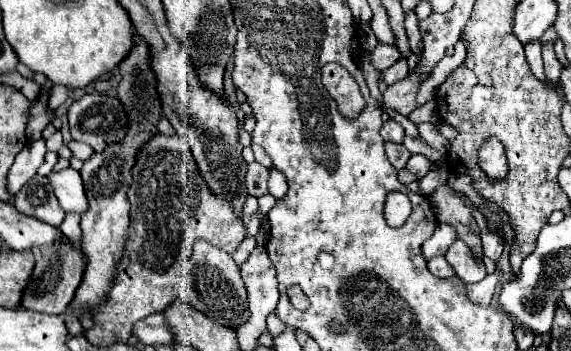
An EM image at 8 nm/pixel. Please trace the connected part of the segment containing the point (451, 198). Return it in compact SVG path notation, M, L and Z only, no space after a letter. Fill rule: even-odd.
M441 185L429 197L431 207L441 223L451 225L457 231L457 237L463 239L477 259L483 259L483 245L481 245L481 231L475 225L471 209L465 205L463 197L455 193L453 187Z

